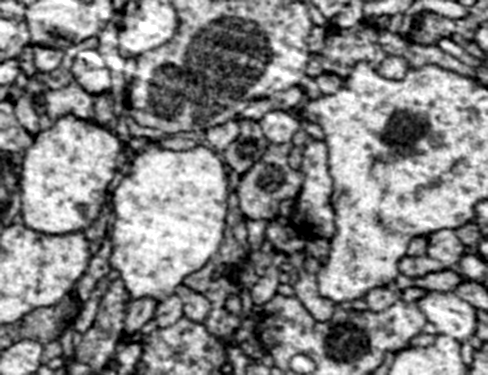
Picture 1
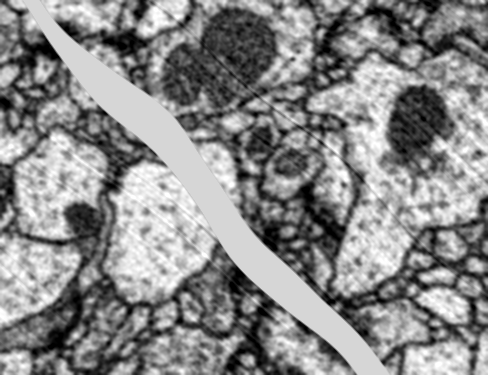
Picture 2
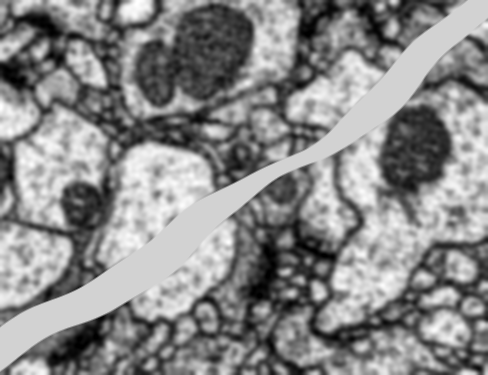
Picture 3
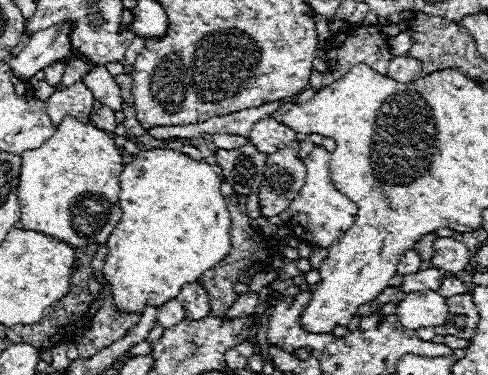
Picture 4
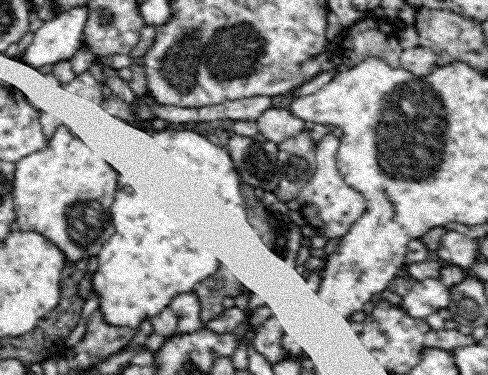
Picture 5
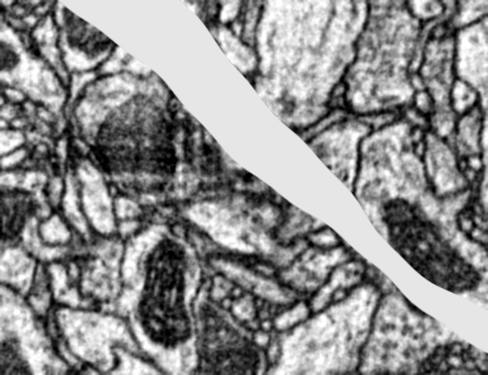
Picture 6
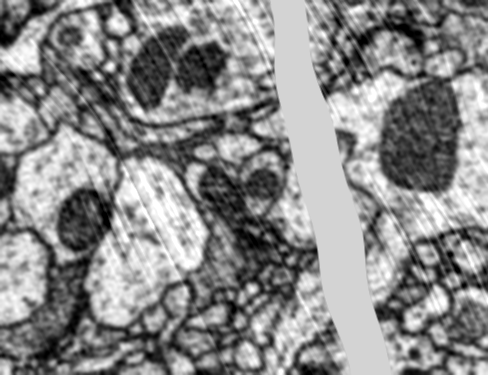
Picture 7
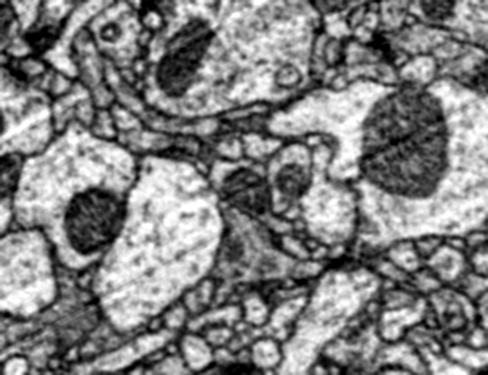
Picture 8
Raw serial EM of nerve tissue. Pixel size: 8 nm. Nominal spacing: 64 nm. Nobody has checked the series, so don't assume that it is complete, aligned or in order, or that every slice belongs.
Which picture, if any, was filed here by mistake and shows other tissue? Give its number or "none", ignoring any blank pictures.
6

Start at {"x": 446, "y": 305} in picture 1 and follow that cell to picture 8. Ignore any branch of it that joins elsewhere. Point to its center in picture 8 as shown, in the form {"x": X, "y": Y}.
{"x": 393, "y": 324}

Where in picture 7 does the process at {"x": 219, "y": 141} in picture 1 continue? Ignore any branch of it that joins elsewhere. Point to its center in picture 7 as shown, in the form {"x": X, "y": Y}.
{"x": 205, "y": 154}

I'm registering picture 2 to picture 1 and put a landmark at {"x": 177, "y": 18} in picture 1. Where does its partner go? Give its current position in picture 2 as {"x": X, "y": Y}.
{"x": 193, "y": 1}

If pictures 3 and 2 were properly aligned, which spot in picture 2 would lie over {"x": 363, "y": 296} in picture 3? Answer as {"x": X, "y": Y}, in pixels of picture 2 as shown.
{"x": 364, "y": 273}

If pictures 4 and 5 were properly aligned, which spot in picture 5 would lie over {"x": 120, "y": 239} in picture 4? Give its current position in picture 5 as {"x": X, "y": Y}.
{"x": 112, "y": 248}

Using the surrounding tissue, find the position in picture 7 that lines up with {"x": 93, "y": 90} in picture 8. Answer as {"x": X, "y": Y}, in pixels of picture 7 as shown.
{"x": 73, "y": 94}

